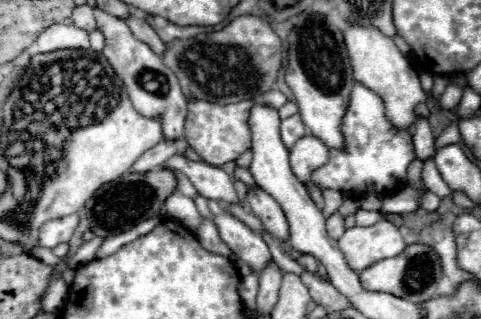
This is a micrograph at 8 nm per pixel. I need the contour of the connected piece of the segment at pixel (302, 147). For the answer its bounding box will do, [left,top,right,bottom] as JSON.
[290,136,328,208]

